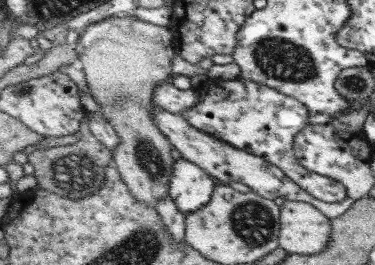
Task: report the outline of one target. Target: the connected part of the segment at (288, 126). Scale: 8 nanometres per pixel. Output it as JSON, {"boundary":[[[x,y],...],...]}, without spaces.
{"boundary":[[[209,77],[204,88],[198,90],[199,100],[181,113],[192,126],[229,142],[230,145],[269,159],[293,178],[304,190],[323,202],[342,202],[347,199],[347,188],[336,179],[313,173],[302,166],[295,154],[297,134],[310,125],[311,112],[297,98],[282,94],[282,91],[265,83],[244,78],[226,81]]]}

